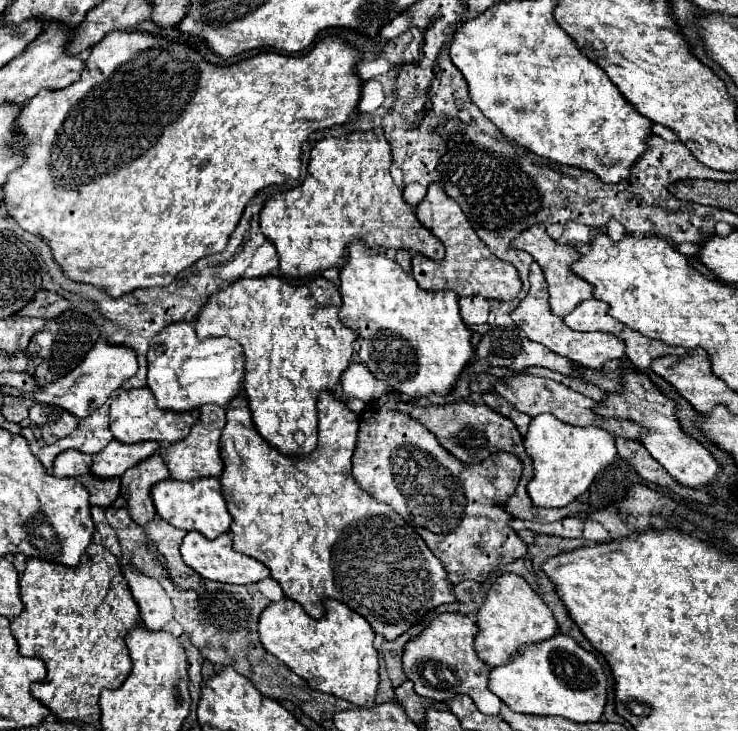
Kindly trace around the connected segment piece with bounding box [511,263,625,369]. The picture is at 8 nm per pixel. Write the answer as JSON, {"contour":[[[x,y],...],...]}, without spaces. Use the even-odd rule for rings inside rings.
{"contour":[[[537,263],[531,265],[531,273],[529,273],[529,281],[531,281],[531,289],[527,293],[527,297],[519,303],[519,307],[511,313],[511,319],[515,321],[515,325],[531,339],[537,341],[545,347],[549,347],[553,353],[559,353],[561,357],[571,359],[573,363],[591,367],[591,369],[601,369],[605,363],[613,361],[613,359],[621,359],[625,355],[625,345],[621,339],[613,337],[611,333],[581,333],[581,331],[573,331],[569,329],[561,317],[553,315],[549,309],[549,295],[547,295],[547,283],[545,277],[541,273],[541,267]]]}

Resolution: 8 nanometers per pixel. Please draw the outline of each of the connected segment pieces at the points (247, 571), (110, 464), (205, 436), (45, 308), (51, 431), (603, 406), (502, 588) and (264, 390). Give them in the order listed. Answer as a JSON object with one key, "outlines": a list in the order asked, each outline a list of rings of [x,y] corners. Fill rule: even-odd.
{"outlines":[[[[189,531],[183,539],[181,545],[181,555],[183,561],[195,569],[201,577],[211,579],[211,581],[221,581],[221,583],[235,583],[235,585],[247,585],[247,583],[257,583],[261,579],[269,577],[269,569],[267,565],[263,565],[261,561],[255,561],[253,557],[247,557],[243,553],[237,553],[233,549],[233,541],[231,537],[225,533],[219,539],[205,539],[199,531]]],[[[113,439],[103,451],[93,455],[91,471],[99,479],[121,477],[127,469],[139,465],[141,461],[151,457],[157,449],[159,449],[159,443],[155,443],[155,441],[125,445],[125,443]]],[[[205,405],[203,409],[199,409],[199,413],[201,413],[199,421],[193,425],[191,433],[183,441],[175,441],[175,445],[161,447],[161,457],[167,463],[173,479],[189,481],[189,479],[199,479],[199,477],[221,477],[221,473],[223,473],[219,439],[221,439],[223,427],[227,423],[225,411],[219,409],[217,405]]],[[[37,291],[35,299],[23,307],[17,315],[27,315],[27,317],[43,317],[43,319],[51,319],[51,317],[57,317],[61,315],[63,311],[67,311],[71,307],[71,301],[61,297],[59,293],[53,293],[53,291]]],[[[45,403],[33,405],[29,411],[29,419],[43,431],[45,443],[57,443],[61,437],[71,435],[79,425],[79,419],[71,417],[71,413],[67,413],[65,409]]],[[[633,369],[625,371],[623,387],[625,387],[623,393],[611,393],[607,401],[599,403],[595,407],[595,413],[599,413],[601,417],[611,417],[611,419],[631,419],[631,421],[639,423],[641,427],[645,427],[647,435],[641,437],[641,443],[647,447],[647,451],[653,455],[653,459],[657,459],[667,469],[667,473],[671,477],[675,477],[681,485],[685,485],[685,487],[711,485],[719,477],[721,465],[717,463],[717,459],[711,455],[709,449],[705,449],[697,439],[693,439],[691,435],[687,435],[681,429],[681,423],[675,415],[677,403],[671,397],[667,397],[665,393],[661,393],[661,389],[657,389],[645,373],[639,373]]],[[[513,573],[501,575],[491,587],[485,603],[477,611],[477,625],[481,631],[475,639],[475,651],[491,667],[511,663],[523,645],[547,641],[559,631],[555,617],[551,617],[551,609],[543,605],[543,599],[537,597],[537,593],[531,589],[531,585],[527,585],[527,581],[523,581],[523,577],[515,577]]],[[[267,275],[267,277],[253,277],[253,279],[237,279],[233,285],[221,289],[217,295],[211,295],[207,305],[203,307],[203,311],[199,313],[197,321],[195,321],[195,333],[199,339],[209,339],[209,337],[231,337],[235,339],[237,343],[241,343],[243,347],[243,355],[245,355],[245,397],[249,401],[249,411],[251,411],[251,417],[253,417],[253,423],[259,431],[259,435],[271,445],[275,447],[277,451],[281,451],[283,455],[289,455],[289,457],[301,457],[301,455],[309,455],[311,451],[315,451],[317,447],[317,401],[319,401],[319,395],[323,391],[335,391],[335,385],[339,383],[339,377],[341,373],[351,365],[351,357],[353,357],[353,341],[357,339],[357,333],[351,331],[349,327],[345,327],[339,319],[339,309],[341,309],[341,295],[339,291],[335,289],[335,285],[331,281],[327,281],[325,277],[315,277],[315,279],[309,279],[309,287],[305,283],[299,283],[295,285],[293,281],[287,281],[287,279],[281,279],[281,277],[273,277],[273,275]],[[295,433],[303,433],[305,435],[305,441],[303,445],[297,445],[295,441]]]]}

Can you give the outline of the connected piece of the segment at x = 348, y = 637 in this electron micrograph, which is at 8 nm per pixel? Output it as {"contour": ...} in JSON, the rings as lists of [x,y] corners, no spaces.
{"contour":[[[291,599],[271,603],[259,617],[261,643],[295,675],[303,677],[311,689],[345,699],[355,707],[371,707],[379,687],[379,657],[373,647],[375,633],[359,613],[335,599],[325,601],[325,609],[325,617],[313,621]]]}

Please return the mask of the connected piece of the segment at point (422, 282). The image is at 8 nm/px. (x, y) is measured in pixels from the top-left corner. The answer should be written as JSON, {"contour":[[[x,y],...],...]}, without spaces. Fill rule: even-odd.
{"contour":[[[435,183],[429,185],[427,195],[417,205],[415,213],[421,225],[445,245],[445,259],[441,263],[435,263],[425,255],[413,257],[413,279],[419,283],[421,289],[455,291],[459,297],[481,295],[485,299],[495,299],[495,301],[511,301],[519,295],[521,279],[517,275],[517,269],[511,263],[503,263],[487,249],[487,245],[475,235],[461,207],[451,197],[447,197],[439,185]]]}

